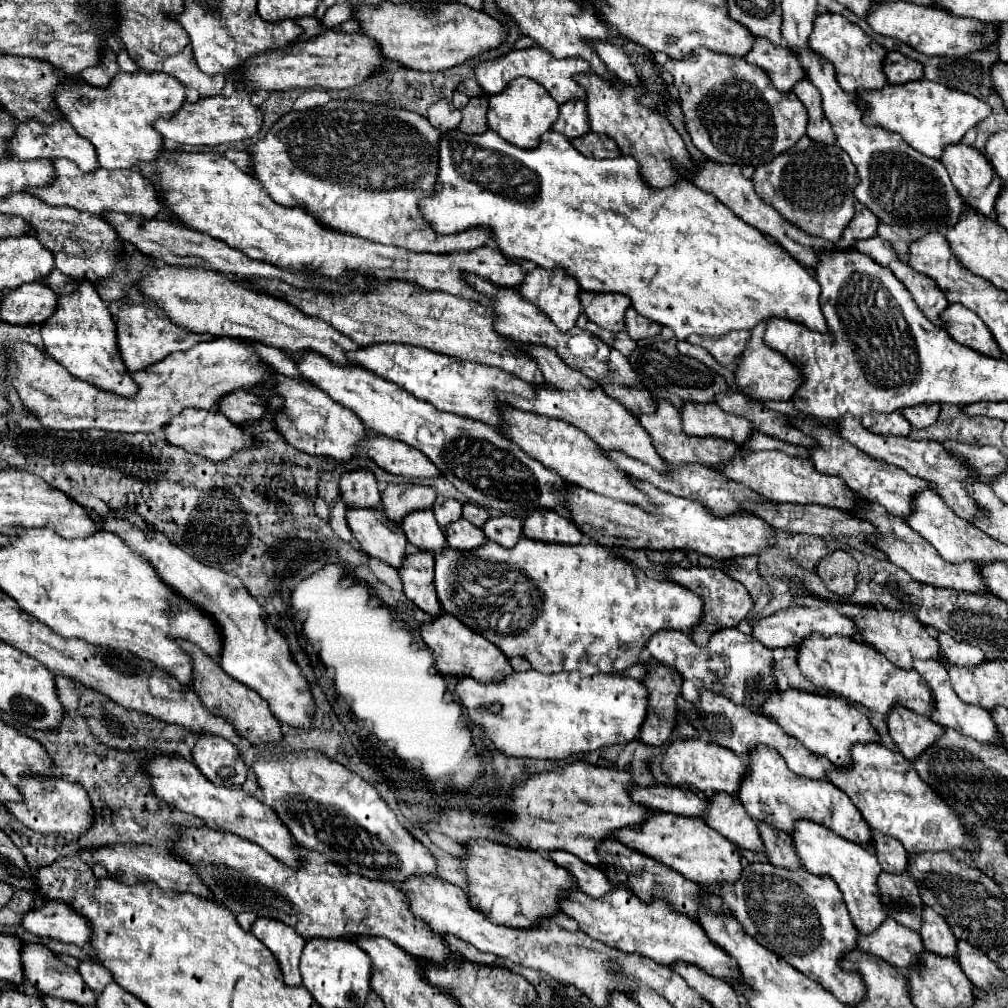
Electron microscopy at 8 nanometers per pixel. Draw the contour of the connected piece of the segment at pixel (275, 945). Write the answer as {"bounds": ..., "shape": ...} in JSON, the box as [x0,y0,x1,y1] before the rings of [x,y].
{"bounds":[252,919,306,987],"shape":[[[256,919],[252,933],[274,953],[284,977],[284,985],[300,987],[302,977],[298,971],[298,961],[306,939],[290,929],[290,925],[282,925],[282,921],[274,919]]]}

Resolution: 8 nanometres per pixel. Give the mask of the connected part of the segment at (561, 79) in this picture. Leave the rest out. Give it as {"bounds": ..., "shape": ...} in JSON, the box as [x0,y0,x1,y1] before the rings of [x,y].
{"bounds":[476,47,590,103],"shape":[[[530,47],[530,49],[522,49],[522,51],[510,51],[508,55],[496,59],[496,61],[480,63],[476,67],[476,81],[488,95],[494,95],[494,93],[502,93],[516,77],[528,77],[528,79],[534,79],[536,83],[540,83],[542,87],[546,87],[556,103],[566,103],[566,101],[584,101],[586,99],[586,93],[582,87],[578,87],[578,83],[574,81],[574,75],[588,73],[588,71],[590,71],[590,65],[584,59],[576,59],[576,57],[554,59],[546,49]]]}

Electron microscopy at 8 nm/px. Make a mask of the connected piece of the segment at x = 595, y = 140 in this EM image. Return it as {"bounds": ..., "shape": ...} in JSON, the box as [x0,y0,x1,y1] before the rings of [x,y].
{"bounds":[572,133,620,159],"shape":[[[596,133],[576,137],[576,139],[572,139],[572,145],[582,155],[594,157],[594,159],[614,159],[620,155],[618,145],[614,145],[614,141],[610,141],[610,137],[600,137]]]}

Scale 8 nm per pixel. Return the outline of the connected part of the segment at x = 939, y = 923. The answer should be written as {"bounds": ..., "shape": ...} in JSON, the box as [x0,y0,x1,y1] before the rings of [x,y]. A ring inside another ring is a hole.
{"bounds":[922,907,958,957],"shape":[[[930,907],[924,909],[924,921],[922,921],[922,941],[926,949],[940,957],[956,957],[958,955],[958,939],[954,937],[952,929],[934,913]]]}

